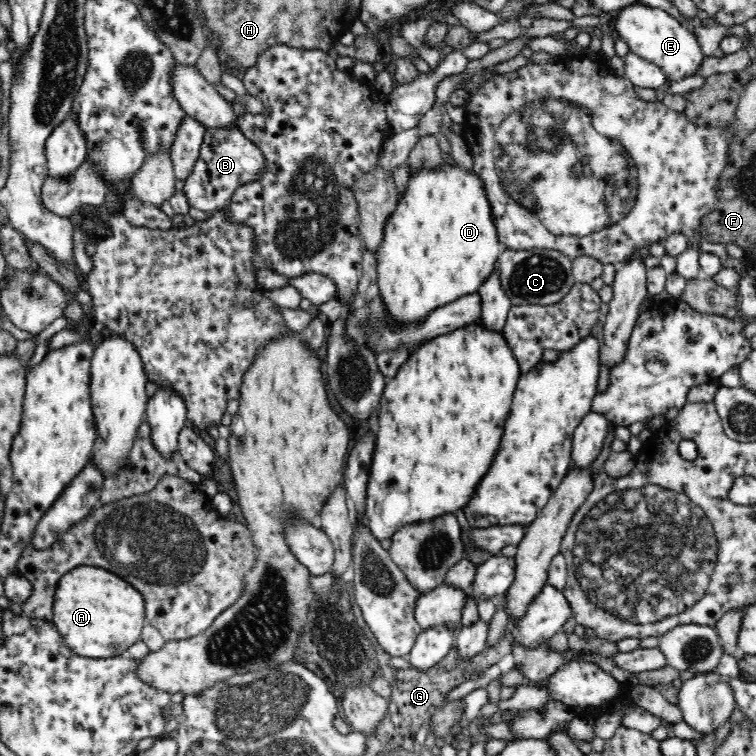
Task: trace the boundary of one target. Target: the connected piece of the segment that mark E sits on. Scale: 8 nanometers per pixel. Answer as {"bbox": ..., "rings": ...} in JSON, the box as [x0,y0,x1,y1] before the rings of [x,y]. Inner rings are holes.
{"bbox":[615,4,706,82],"rings":[[[630,4],[630,6],[622,8],[622,12],[615,18],[617,31],[620,38],[628,44],[629,52],[659,66],[667,82],[682,82],[686,78],[696,76],[696,72],[700,70],[702,60],[706,56],[700,49],[696,35],[692,29],[682,25],[668,11],[641,4]]]}

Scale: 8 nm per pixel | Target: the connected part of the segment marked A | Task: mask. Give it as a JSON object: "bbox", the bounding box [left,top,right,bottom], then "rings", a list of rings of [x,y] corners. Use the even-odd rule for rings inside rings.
{"bbox":[53,566,145,658],"rings":[[[77,566],[58,579],[53,596],[53,617],[64,643],[83,657],[112,658],[130,648],[145,624],[143,596],[119,575],[96,566]]]}

